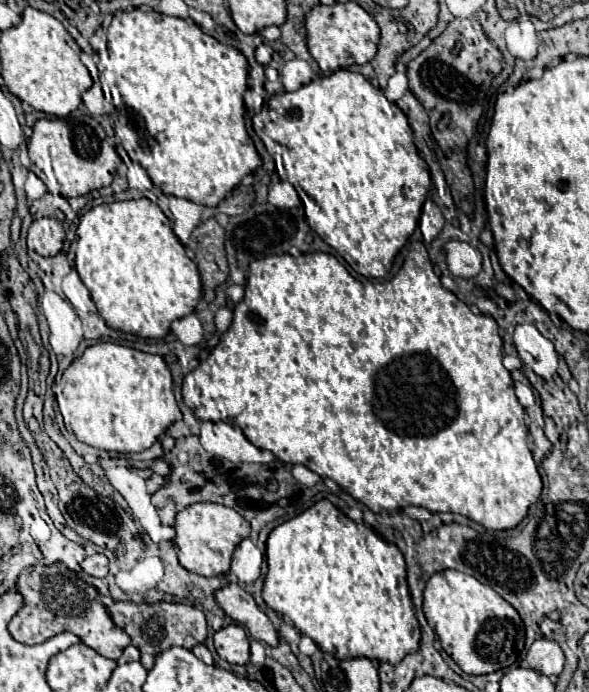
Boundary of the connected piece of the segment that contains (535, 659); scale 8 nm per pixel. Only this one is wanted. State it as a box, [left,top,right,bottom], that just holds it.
[527,638,565,676]

